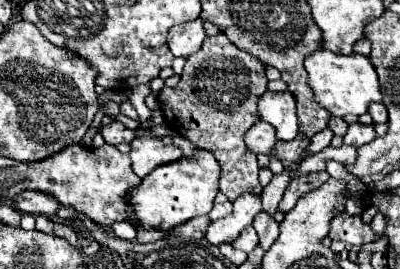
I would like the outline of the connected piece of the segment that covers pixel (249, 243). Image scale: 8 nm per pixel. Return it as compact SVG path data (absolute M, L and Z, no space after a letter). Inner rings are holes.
M252 226L244 228L244 232L242 232L234 242L232 242L232 246L234 246L236 250L252 252L252 250L258 246L258 234L256 234L256 230L254 230Z

